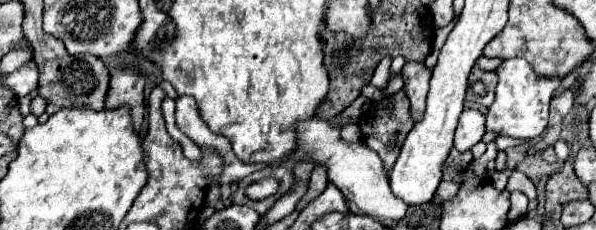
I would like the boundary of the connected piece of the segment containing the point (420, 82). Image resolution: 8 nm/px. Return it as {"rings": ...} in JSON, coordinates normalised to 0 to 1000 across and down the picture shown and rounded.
{"rings":[[[688,265],[674,300],[678,387],[685,404],[685,430],[691,457],[691,500],[698,509],[698,526],[711,491],[711,439],[715,439],[721,335],[725,335],[725,300],[718,300],[715,274],[708,274],[708,265]]]}

